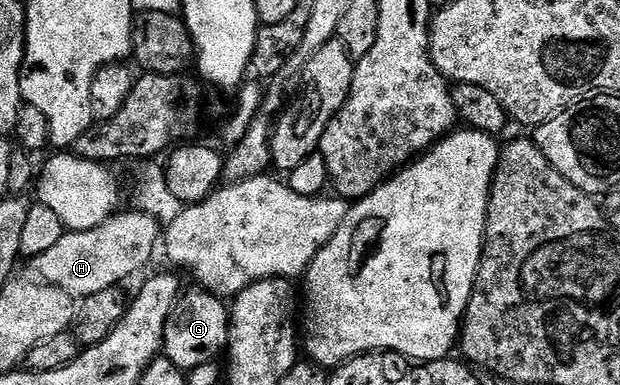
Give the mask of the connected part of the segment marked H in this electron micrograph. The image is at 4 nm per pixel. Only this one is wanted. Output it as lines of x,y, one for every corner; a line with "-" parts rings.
139,211
124,212
113,213
112,216
106,218
102,224
93,229
78,231
77,233
65,232
64,237
58,239
58,243
54,243
54,247
50,247
50,251
46,251
46,255
31,258
30,265
32,265
33,271
37,273
33,274
43,284
58,287
70,294
73,299
94,295
98,291
117,288
121,283
124,283
120,281
134,276
151,259
152,252
156,249
156,240
159,242
162,237
162,226
157,218

